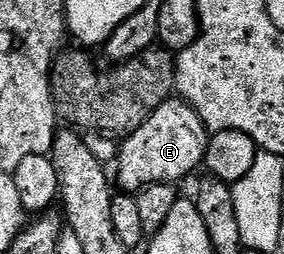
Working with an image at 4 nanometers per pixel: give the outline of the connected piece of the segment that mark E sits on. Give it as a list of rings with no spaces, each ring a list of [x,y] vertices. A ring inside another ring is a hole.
[[[171,98],[166,100],[131,136],[121,141],[116,157],[118,164],[117,187],[123,192],[138,193],[150,184],[179,182],[189,172],[194,172],[203,163],[206,147],[209,146],[211,133],[206,123],[196,114],[187,100]]]

